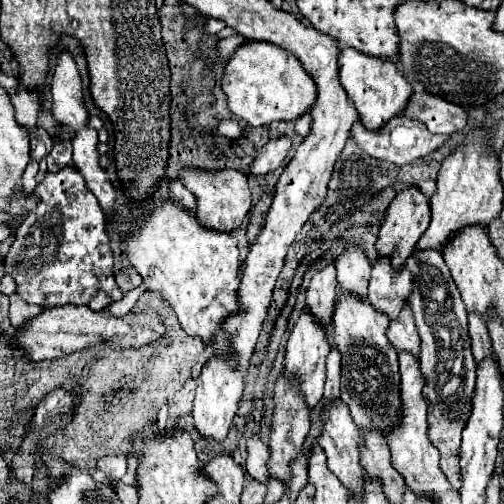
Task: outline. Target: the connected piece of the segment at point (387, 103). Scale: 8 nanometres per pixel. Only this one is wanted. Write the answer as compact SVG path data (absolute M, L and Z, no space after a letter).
M344 46L338 58L340 66L340 82L348 92L348 98L354 102L358 118L364 128L378 130L390 118L400 116L412 96L412 86L402 78L394 62L386 62L372 56L362 56L362 52Z

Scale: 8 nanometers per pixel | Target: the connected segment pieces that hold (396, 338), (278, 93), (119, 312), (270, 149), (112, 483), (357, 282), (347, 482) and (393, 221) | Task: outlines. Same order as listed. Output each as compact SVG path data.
M406 304L396 320L388 326L388 340L398 352L410 352L412 356L420 356L420 336L414 324L414 316L410 306Z
M268 42L242 44L226 64L222 90L228 96L228 108L250 126L268 126L280 120L298 120L316 102L316 84L302 68L300 60L284 48Z
M166 202L150 216L134 220L128 234L130 236L124 240L124 248L128 260L142 276L142 285L104 310L120 317L131 311L144 290L160 292L174 308L186 334L202 338L206 346L212 346L216 356L234 356L222 324L230 314L240 310L240 260L236 236L204 228L196 216L180 208L176 202Z
M278 136L274 140L270 140L268 144L264 144L254 162L252 162L252 176L260 176L260 174L268 174L268 172L274 172L278 166L284 164L284 160L288 158L288 152L290 152L290 138L288 136Z
M106 456L92 470L92 478L116 492L116 482L126 474L126 456Z
M348 248L336 262L336 280L342 292L366 298L370 280L370 262L360 248Z
M336 400L330 406L326 406L326 410L322 414L322 422L324 422L324 430L322 430L322 436L320 436L318 444L326 452L328 468L360 500L364 496L364 482L366 482L366 472L360 466L360 450L358 450L364 442L362 432L354 424L354 420L350 416L350 410L346 408L346 404L342 404L342 400Z
M406 188L402 190L390 204L386 218L380 226L378 232L378 240L376 240L376 252L378 258L390 258L390 264L394 266L396 272L400 272L406 266L406 258L414 252L416 242L420 240L420 236L426 232L430 224L430 204L428 198L418 190L418 188Z

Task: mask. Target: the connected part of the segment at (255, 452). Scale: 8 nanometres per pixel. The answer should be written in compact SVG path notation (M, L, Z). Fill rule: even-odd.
M258 436L248 438L246 446L248 446L246 472L258 482L268 482L268 478L270 478L270 474L268 474L268 458L270 458L268 446Z

